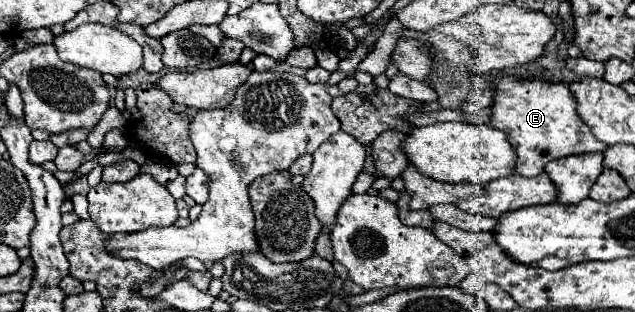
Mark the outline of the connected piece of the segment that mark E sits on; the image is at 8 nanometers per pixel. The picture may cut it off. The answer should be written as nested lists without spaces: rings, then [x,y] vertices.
[[[502,74],[494,80],[494,104],[490,126],[504,132],[518,154],[514,174],[538,176],[544,164],[554,158],[584,152],[604,152],[606,146],[592,136],[592,132],[574,114],[574,98],[566,84],[552,84],[542,78],[520,78]]]

